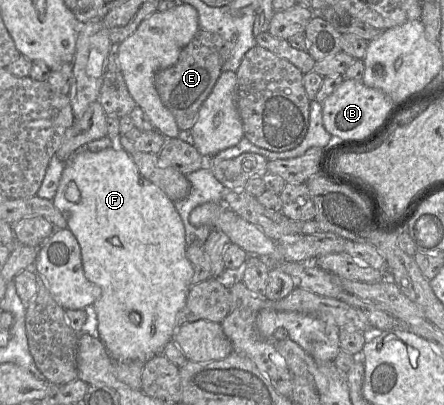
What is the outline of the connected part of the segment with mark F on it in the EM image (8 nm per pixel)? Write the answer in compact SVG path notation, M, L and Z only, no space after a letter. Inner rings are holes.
M116 144L115 147L103 149L98 152L87 150L80 151L68 162L65 162L65 167L52 203L65 217L67 228L72 232L79 243L85 277L101 288L101 296L92 306L97 318L98 338L106 347L111 359L113 358L120 361L136 360L146 363L152 357L160 354L165 345L173 339L177 330L177 316L186 304L188 294L192 287L191 281L194 273L187 256L184 223L174 206L174 202L170 200L158 186L141 175L131 155ZM132 312L136 312L141 316L141 322L138 325L130 320L130 314Z

